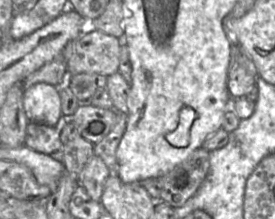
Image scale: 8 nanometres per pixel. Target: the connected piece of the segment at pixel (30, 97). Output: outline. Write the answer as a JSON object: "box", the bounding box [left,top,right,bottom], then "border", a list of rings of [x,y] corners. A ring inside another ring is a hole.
{"box":[23,82,62,126],"border":[[[45,82],[30,86],[24,90],[23,108],[29,122],[55,126],[62,116],[59,87]]]}

